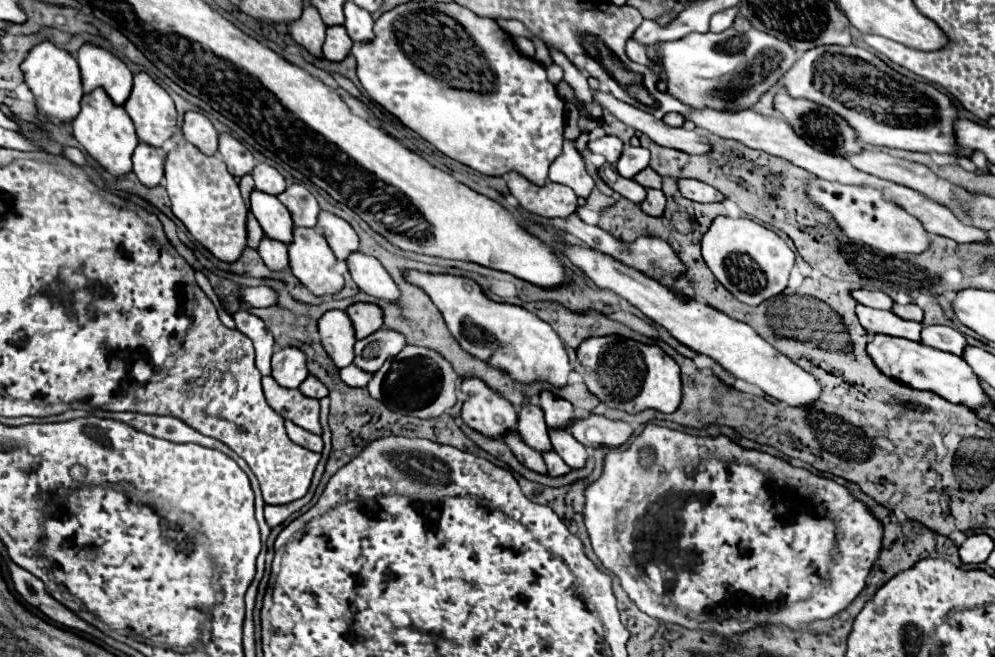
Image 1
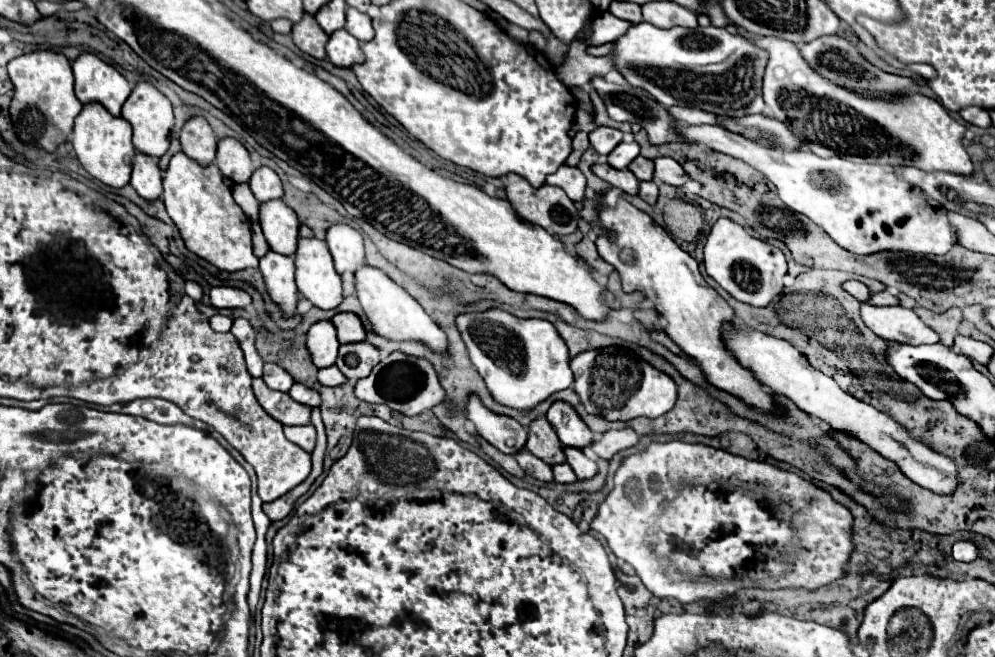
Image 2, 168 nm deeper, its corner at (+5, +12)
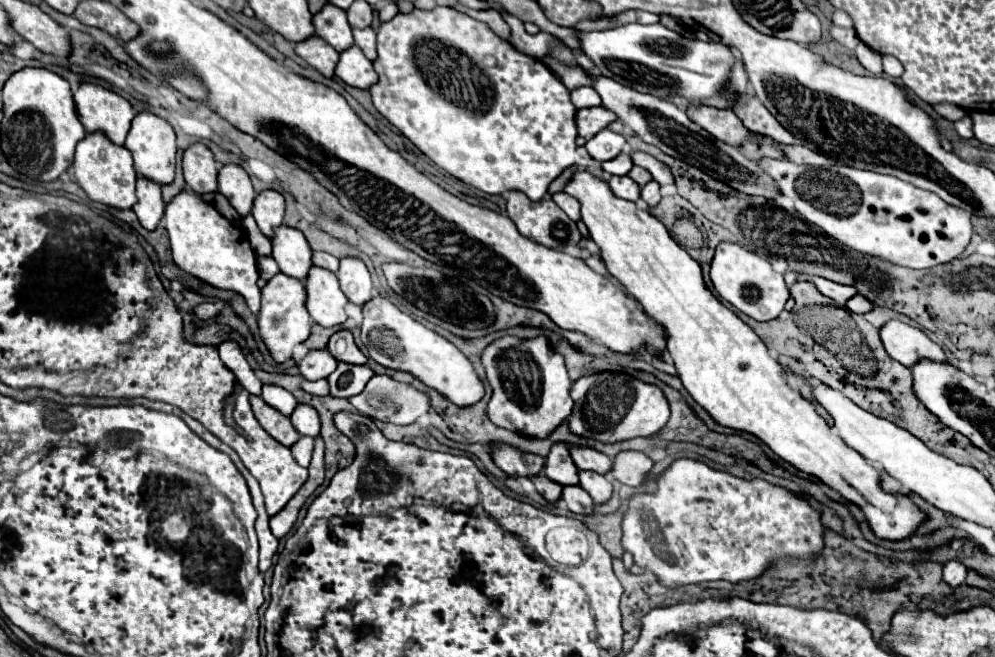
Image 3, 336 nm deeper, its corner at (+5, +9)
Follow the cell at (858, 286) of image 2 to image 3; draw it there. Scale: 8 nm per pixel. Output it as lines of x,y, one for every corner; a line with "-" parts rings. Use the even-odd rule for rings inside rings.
814,277
812,281
814,281
816,289
818,289
822,295
830,297
830,299
836,301
838,305
844,305
852,295
856,295
856,287
850,287
850,285
838,285
838,283
828,281
828,279
822,279
822,277

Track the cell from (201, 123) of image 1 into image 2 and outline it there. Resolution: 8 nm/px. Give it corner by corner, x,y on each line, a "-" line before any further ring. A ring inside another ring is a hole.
202,116
190,118
180,132
182,150
200,164
210,164
216,156
216,134

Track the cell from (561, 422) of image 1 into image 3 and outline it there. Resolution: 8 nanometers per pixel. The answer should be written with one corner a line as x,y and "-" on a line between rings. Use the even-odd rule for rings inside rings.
570,447
570,455
580,471
594,471
602,475
612,471
612,459
590,447

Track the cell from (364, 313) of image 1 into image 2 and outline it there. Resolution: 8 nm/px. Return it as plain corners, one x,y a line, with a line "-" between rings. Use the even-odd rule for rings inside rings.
338,312
334,318
332,318
334,326
336,326
336,332
338,332
338,340
342,344
346,342
356,342
356,340
364,340
366,338
366,330
364,330
364,324
360,320
358,314
354,312

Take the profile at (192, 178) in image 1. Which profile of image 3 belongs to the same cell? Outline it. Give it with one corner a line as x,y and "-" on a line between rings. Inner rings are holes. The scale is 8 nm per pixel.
188,189
176,195
170,205
166,205
162,223
170,237
172,259
184,273
208,283
210,287
240,293
254,315
260,311
260,289
256,285
260,275
256,253
252,251
242,227
232,225
212,207
212,203
202,201
200,195

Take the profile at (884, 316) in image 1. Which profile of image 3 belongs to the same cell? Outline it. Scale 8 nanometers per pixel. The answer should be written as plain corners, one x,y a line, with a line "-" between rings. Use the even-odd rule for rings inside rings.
898,319
888,321
880,329
880,339
892,359
912,369
920,359
930,359
936,363
946,363
946,355
928,335
912,325
906,325

